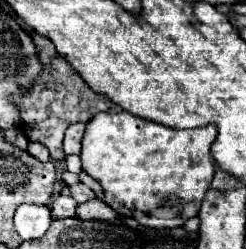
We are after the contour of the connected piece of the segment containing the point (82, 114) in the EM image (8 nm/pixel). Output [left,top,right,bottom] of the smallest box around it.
[18,32,122,160]

